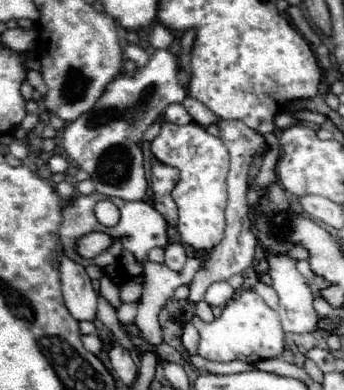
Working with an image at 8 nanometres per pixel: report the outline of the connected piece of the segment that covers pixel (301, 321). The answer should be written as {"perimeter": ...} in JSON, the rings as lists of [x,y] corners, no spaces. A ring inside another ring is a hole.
{"perimeter":[[[287,255],[267,257],[273,289],[279,295],[279,317],[285,333],[309,333],[317,327],[313,309],[313,293],[295,267],[295,259]]]}

